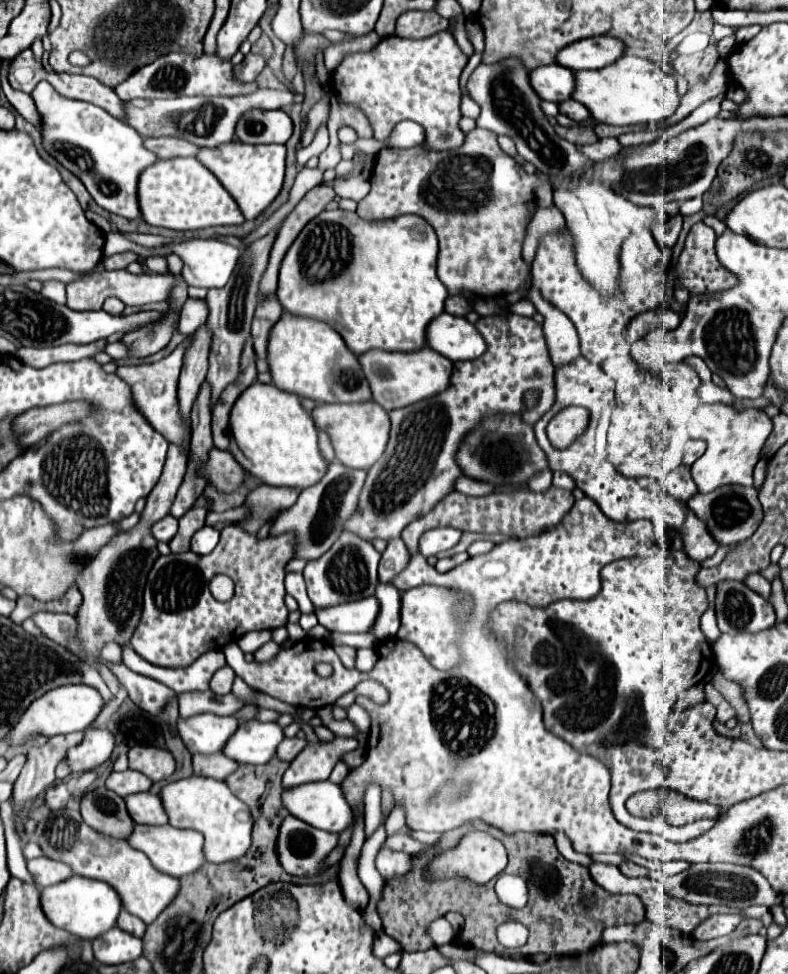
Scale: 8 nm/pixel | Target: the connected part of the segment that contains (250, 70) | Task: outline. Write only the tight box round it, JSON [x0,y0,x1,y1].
[233,53,265,83]

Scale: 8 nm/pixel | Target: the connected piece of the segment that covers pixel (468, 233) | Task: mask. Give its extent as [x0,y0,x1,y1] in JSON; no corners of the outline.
[357,127,540,299]

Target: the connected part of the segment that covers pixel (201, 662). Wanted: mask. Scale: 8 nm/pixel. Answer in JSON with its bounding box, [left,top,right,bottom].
[121,645,225,693]

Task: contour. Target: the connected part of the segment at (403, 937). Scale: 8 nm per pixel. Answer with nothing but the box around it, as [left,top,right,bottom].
[377,849,517,955]

